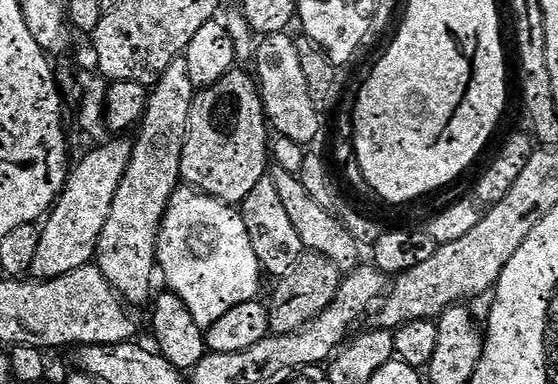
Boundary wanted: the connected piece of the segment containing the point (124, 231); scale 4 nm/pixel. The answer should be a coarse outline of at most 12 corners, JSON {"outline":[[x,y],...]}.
{"outline":[[183,57],[151,88],[94,265],[147,304],[197,90]]}

